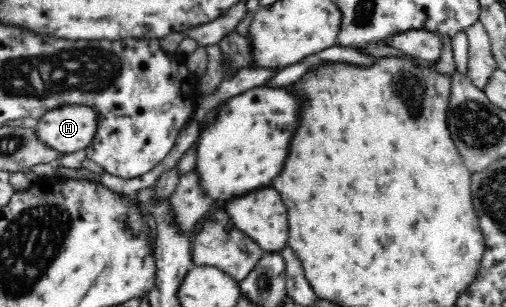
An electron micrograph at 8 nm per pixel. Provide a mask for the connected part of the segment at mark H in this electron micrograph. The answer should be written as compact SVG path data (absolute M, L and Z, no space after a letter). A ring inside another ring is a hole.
M67 106L48 110L37 119L35 135L38 142L58 154L85 150L97 130L97 113L88 106Z

